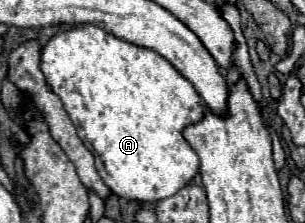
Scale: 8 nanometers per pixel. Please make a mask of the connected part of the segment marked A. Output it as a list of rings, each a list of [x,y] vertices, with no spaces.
[[[77,25],[59,31],[41,51],[45,83],[59,95],[77,135],[93,151],[95,167],[105,185],[123,199],[157,203],[185,187],[199,169],[199,157],[183,137],[183,129],[203,117],[203,101],[195,87],[159,53],[123,41],[97,25]]]

